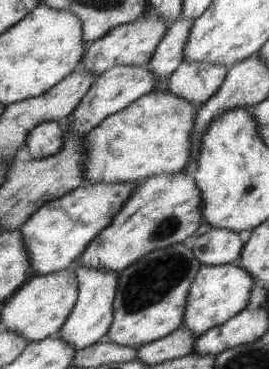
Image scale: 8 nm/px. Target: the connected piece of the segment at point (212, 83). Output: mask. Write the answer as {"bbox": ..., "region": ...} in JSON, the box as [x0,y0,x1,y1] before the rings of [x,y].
{"bbox":[167,61,229,104],"region":[[[184,61],[167,82],[170,94],[194,104],[201,104],[217,94],[228,77],[229,68],[219,63],[190,63]]]}

